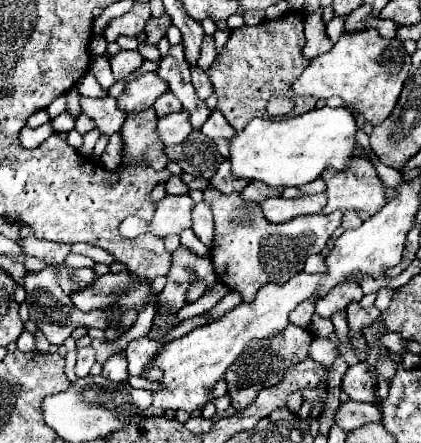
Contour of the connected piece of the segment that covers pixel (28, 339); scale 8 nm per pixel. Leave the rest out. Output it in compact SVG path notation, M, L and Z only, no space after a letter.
M22 332L16 344L18 344L18 350L22 350L22 352L36 350L36 340L34 340L34 336L30 332Z

